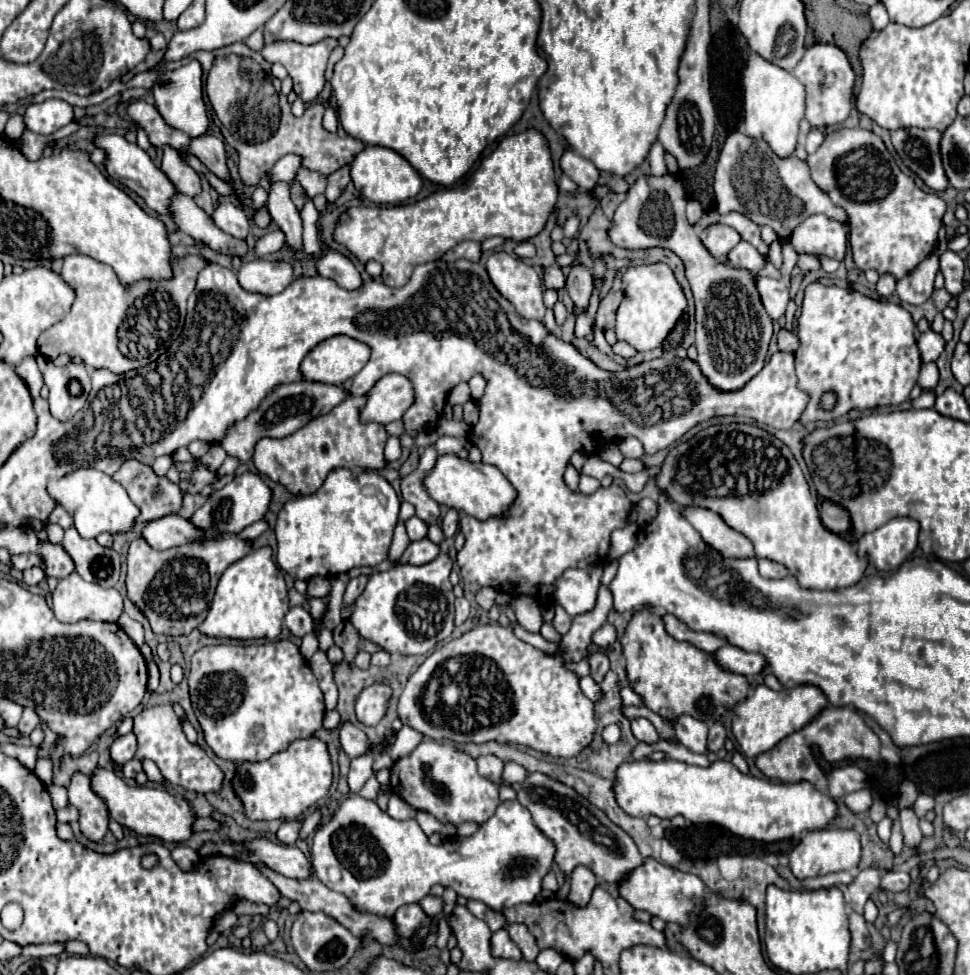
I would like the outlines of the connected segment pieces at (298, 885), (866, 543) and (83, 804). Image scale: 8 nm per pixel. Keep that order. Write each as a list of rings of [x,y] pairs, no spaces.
[[[256,862],[254,866],[280,890],[280,894],[282,894],[284,898],[288,898],[288,900],[292,900],[292,902],[298,902],[302,910],[308,910],[308,912],[324,912],[326,916],[330,916],[330,918],[334,918],[336,922],[340,922],[344,928],[348,928],[348,930],[350,930],[354,936],[358,936],[358,938],[360,938],[360,936],[370,936],[370,938],[378,940],[380,944],[396,944],[396,942],[398,942],[392,920],[376,920],[376,916],[364,916],[364,914],[356,912],[356,910],[352,908],[350,900],[348,900],[344,894],[330,890],[330,888],[324,886],[318,878],[312,878],[312,880],[292,880],[292,878],[286,878],[286,876],[282,876],[282,874],[278,874],[276,870],[268,868],[268,866],[262,864],[262,862]]]
[[[892,518],[858,540],[858,554],[868,556],[878,570],[896,570],[918,544],[920,524],[912,518]]]
[[[76,774],[67,793],[68,804],[76,806],[80,812],[82,834],[92,842],[100,842],[108,832],[108,810],[106,804],[90,790],[90,778],[86,774]]]

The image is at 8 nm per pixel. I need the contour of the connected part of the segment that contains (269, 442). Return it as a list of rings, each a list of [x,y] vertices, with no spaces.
[[[348,394],[332,412],[310,420],[298,432],[286,438],[260,438],[254,448],[252,462],[256,470],[288,488],[288,492],[302,496],[316,492],[326,476],[336,468],[362,468],[362,470],[382,470],[388,466],[384,458],[386,430],[384,424],[358,422],[360,408],[364,406],[364,396]]]

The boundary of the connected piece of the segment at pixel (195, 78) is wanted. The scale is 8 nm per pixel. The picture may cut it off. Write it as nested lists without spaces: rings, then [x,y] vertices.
[[[192,60],[190,64],[180,66],[178,70],[160,74],[152,86],[152,94],[154,94],[156,110],[166,120],[168,126],[172,126],[188,136],[202,136],[208,132],[210,118],[208,118],[208,110],[206,110],[206,104],[202,98],[202,66],[200,66],[200,62]]]

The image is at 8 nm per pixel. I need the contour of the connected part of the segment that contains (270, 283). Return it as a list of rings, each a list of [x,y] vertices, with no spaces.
[[[250,260],[238,272],[240,286],[256,294],[280,294],[292,280],[292,266],[286,262]]]

